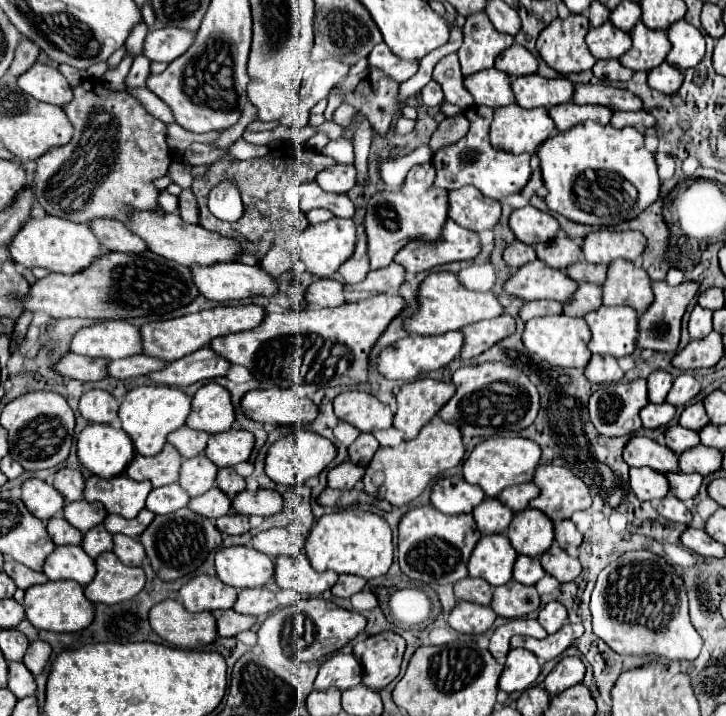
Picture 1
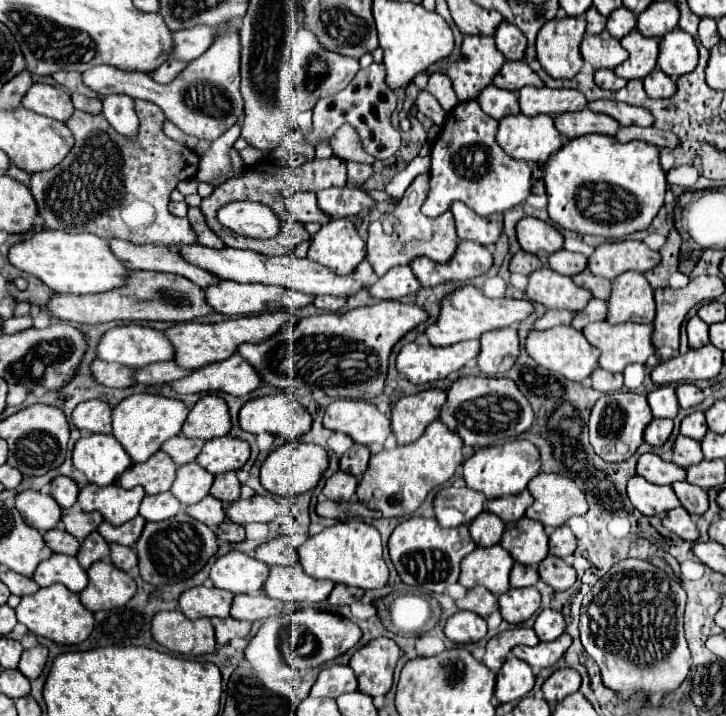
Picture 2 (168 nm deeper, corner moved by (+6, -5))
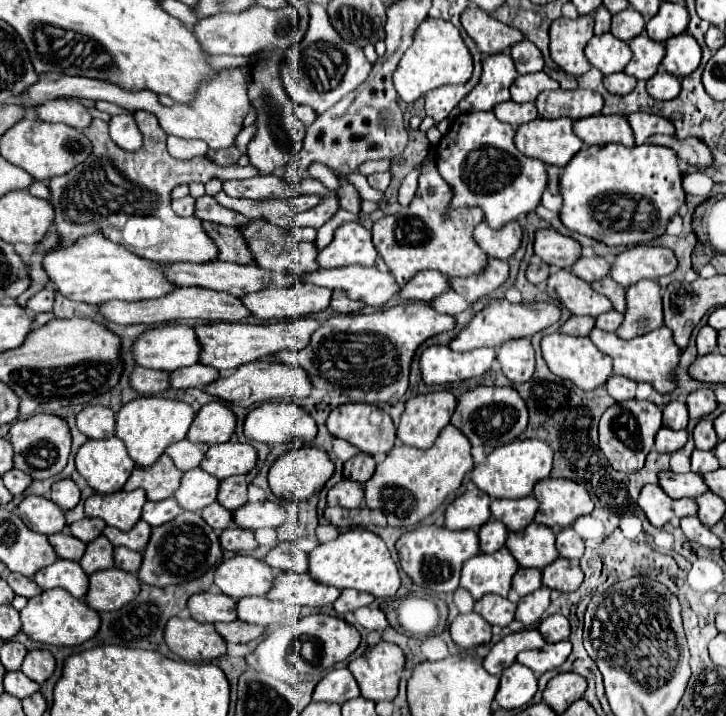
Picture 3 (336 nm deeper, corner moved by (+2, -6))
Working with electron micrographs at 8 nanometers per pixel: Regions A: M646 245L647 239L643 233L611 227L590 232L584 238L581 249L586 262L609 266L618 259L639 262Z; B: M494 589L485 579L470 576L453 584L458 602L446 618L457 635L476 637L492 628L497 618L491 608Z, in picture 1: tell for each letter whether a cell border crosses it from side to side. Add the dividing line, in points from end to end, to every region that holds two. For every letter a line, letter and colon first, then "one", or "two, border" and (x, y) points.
A: one
B: two, border (458, 601), (467, 600), (490, 606)

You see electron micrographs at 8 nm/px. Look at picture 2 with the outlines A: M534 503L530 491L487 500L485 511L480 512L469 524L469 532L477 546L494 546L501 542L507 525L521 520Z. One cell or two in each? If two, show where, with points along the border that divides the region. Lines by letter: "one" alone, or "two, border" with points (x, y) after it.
A: two, border (485, 511), (495, 513), (506, 525)

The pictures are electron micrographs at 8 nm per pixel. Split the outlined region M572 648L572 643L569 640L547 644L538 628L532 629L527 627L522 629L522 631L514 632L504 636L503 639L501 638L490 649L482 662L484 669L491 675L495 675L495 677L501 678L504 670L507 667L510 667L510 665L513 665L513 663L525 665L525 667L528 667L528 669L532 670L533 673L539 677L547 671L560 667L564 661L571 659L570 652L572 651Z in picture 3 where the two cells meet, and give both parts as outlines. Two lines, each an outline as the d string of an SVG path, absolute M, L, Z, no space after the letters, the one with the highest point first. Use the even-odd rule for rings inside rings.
M527 627L501 638L490 649L482 661L484 669L491 675L501 678L507 667L517 663L517 655L524 651L540 650L547 645L538 628Z
M569 640L547 644L540 650L521 652L517 655L517 663L525 665L539 677L547 671L560 667L564 661L571 659L572 648L572 643Z

